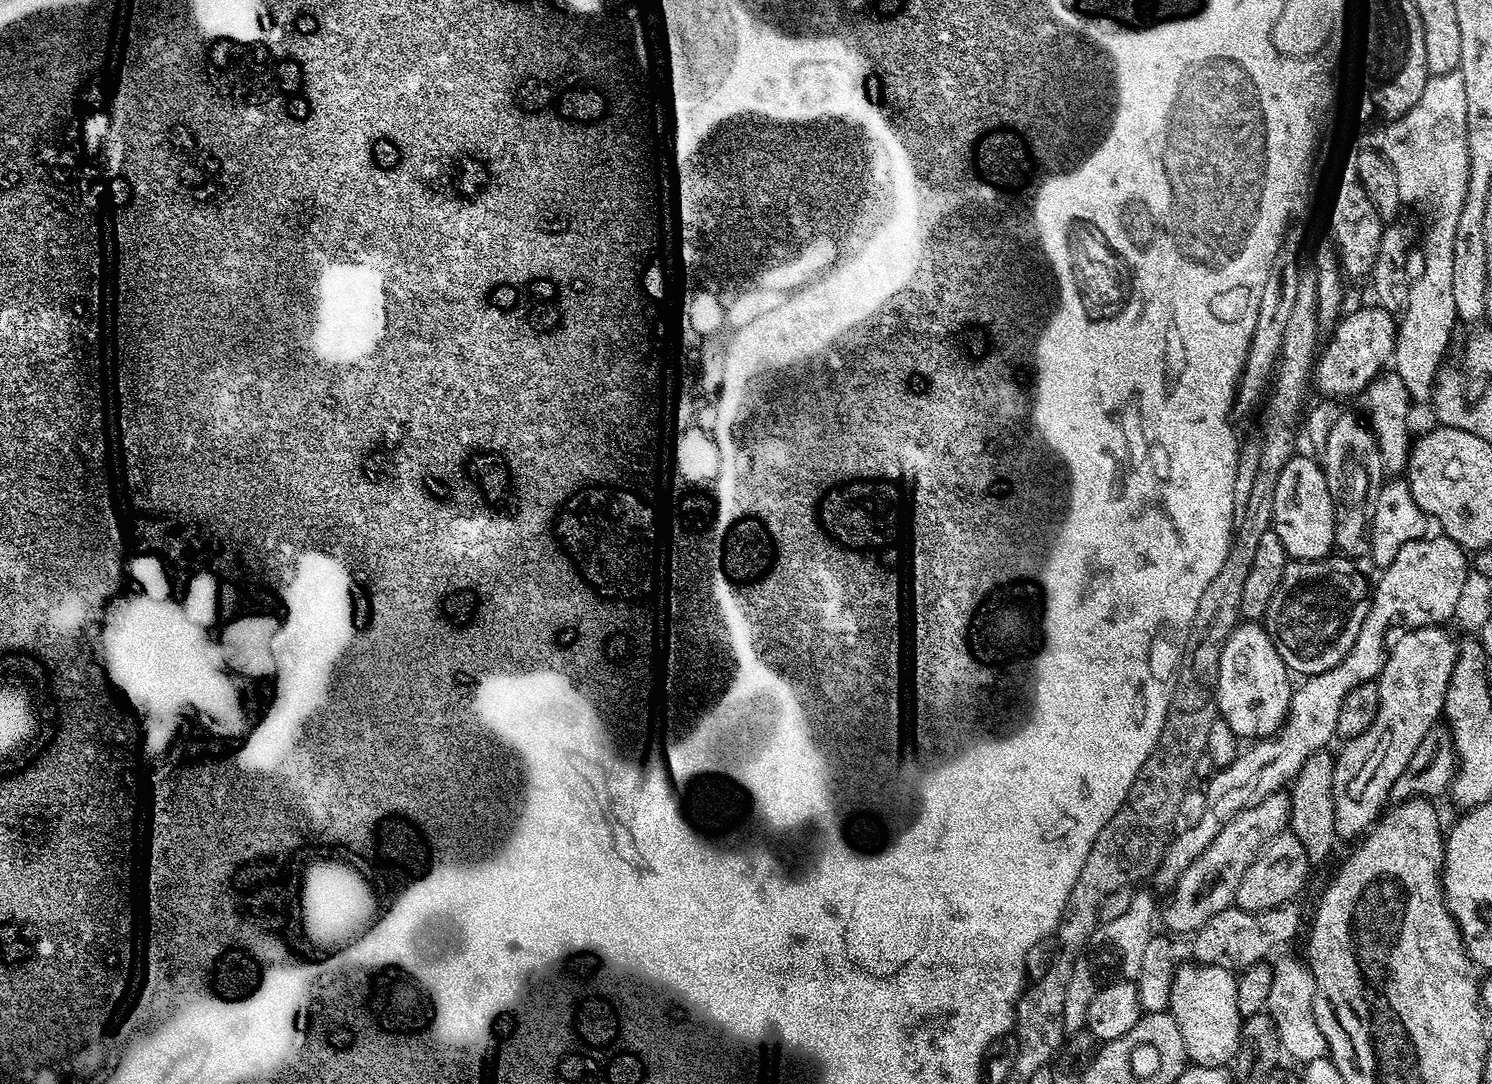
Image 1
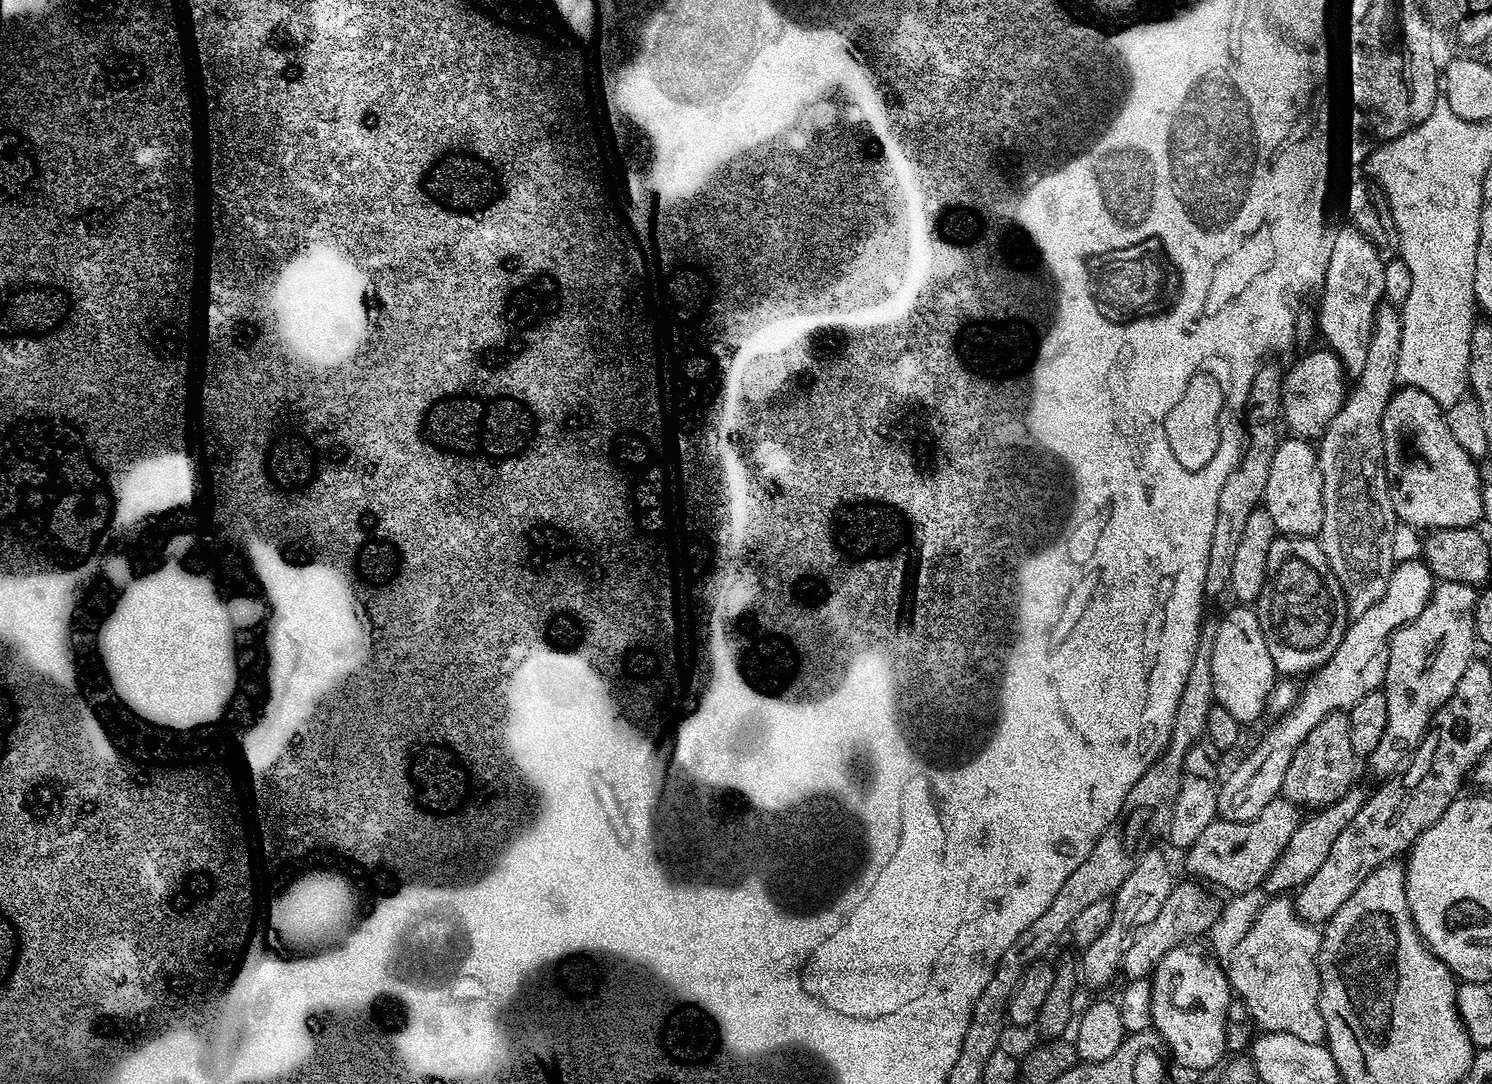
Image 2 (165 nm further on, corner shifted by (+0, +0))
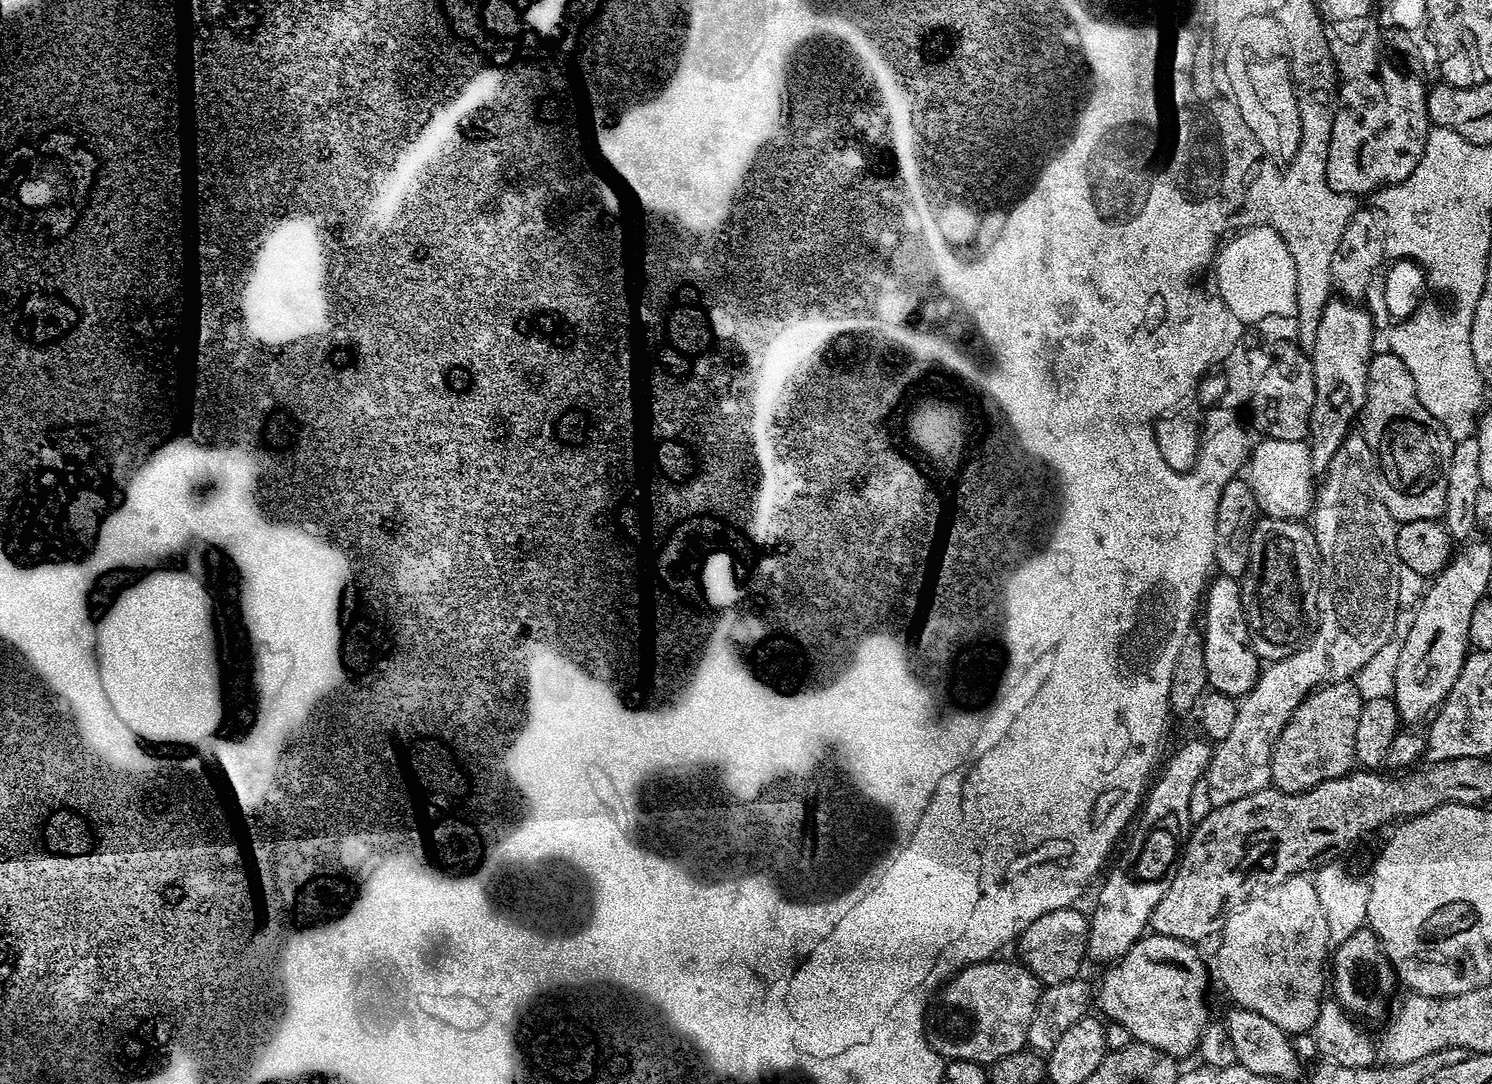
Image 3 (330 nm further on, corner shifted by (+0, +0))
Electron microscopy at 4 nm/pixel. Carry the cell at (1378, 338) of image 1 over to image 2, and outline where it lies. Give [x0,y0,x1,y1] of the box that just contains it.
[1281,349,1346,440]

